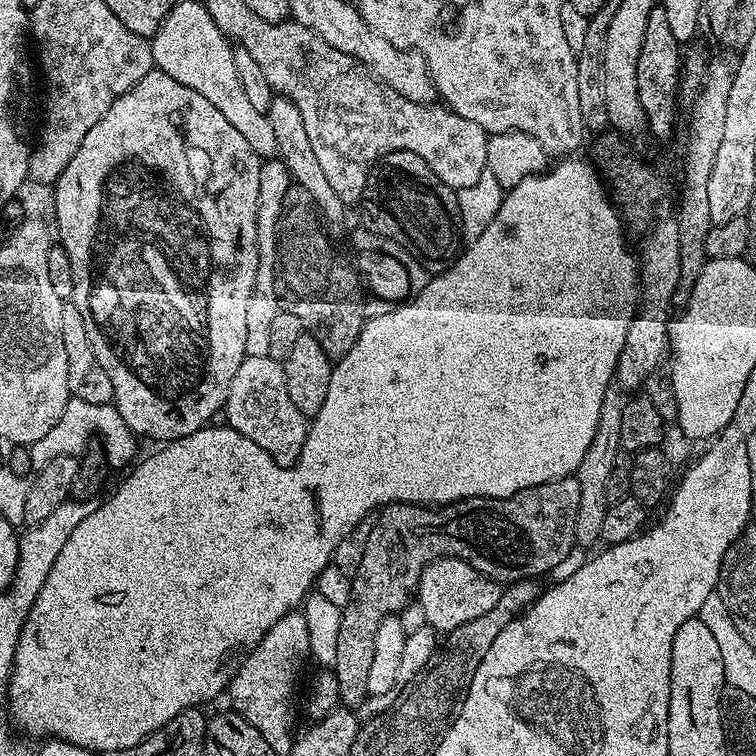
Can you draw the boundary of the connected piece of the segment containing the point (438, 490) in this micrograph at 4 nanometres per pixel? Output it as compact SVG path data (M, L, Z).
M564 158L559 162L553 163L547 170L540 172L536 176L526 178L514 188L507 189L502 206L498 210L494 222L482 230L480 236L471 241L472 244L463 249L455 260L447 265L448 268L441 276L436 276L427 281L424 287L415 293L409 304L404 304L401 308L393 307L386 314L378 314L371 318L365 319L364 328L360 331L359 338L350 346L350 350L335 361L332 373L330 374L330 390L326 390L326 402L322 402L322 410L318 415L311 417L308 437L304 440L304 446L300 451L299 460L295 461L294 466L272 466L276 468L252 468L252 452L254 445L250 438L246 438L238 430L221 426L221 428L212 428L205 426L199 428L194 434L183 436L177 440L165 443L157 450L153 456L148 456L144 461L141 459L127 473L128 477L120 484L120 489L109 498L105 504L97 503L92 512L82 522L78 522L78 527L74 529L74 534L70 534L66 546L62 546L58 558L54 558L54 566L50 566L50 574L46 574L46 582L42 582L42 590L38 590L38 598L32 604L31 610L28 611L28 617L24 619L24 625L18 638L18 646L14 654L12 663L12 677L8 679L8 695L6 697L6 707L13 725L16 724L28 736L44 736L40 738L55 738L65 740L66 742L90 750L93 754L100 752L124 752L134 750L140 745L146 737L154 734L166 722L173 720L178 714L182 714L186 708L195 708L204 706L207 700L212 700L215 696L224 696L226 689L236 676L236 671L240 668L240 663L244 661L245 656L251 654L254 646L262 642L262 638L287 614L295 612L308 599L313 591L312 583L316 580L316 575L323 570L327 564L335 557L336 548L343 544L349 536L355 533L358 525L365 523L369 518L368 512L375 513L389 504L423 504L425 506L443 506L445 504L455 504L458 500L474 498L506 498L518 494L527 488L537 488L540 484L546 482L556 482L564 479L565 476L573 475L586 458L586 450L590 450L590 442L594 442L594 430L598 430L598 414L602 410L602 398L608 388L613 387L614 377L616 375L616 364L622 354L622 346L626 346L626 334L630 322L636 316L638 307L638 289L640 286L640 269L638 267L637 257L634 252L628 249L628 240L626 229L620 219L620 213L616 210L616 205L609 199L610 192L602 179L601 173L587 159L581 158Z

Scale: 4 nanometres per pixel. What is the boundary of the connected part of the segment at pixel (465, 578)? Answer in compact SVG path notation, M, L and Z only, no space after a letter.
M445 556L443 560L436 560L433 564L428 564L426 570L422 570L418 605L426 612L427 627L436 629L437 633L447 634L494 610L494 606L498 606L501 591L501 585L497 581L474 570L474 566L455 556Z

